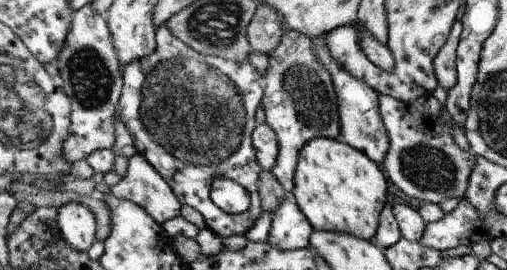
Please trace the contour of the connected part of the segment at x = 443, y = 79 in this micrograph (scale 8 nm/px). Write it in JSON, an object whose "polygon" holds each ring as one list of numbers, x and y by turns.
{"polygon":[[455,22,452,34,446,46,439,51,435,58,435,74,438,83,442,84,444,89,452,89,457,85,457,50,461,42,462,33,464,33,464,24]]}

